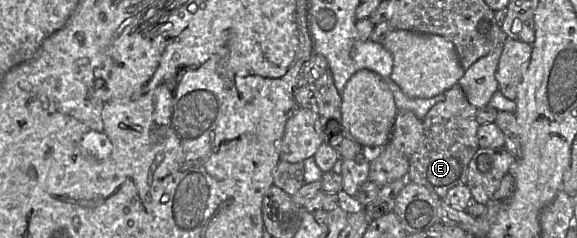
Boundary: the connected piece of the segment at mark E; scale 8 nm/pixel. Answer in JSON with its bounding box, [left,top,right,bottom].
[408,84,479,199]

